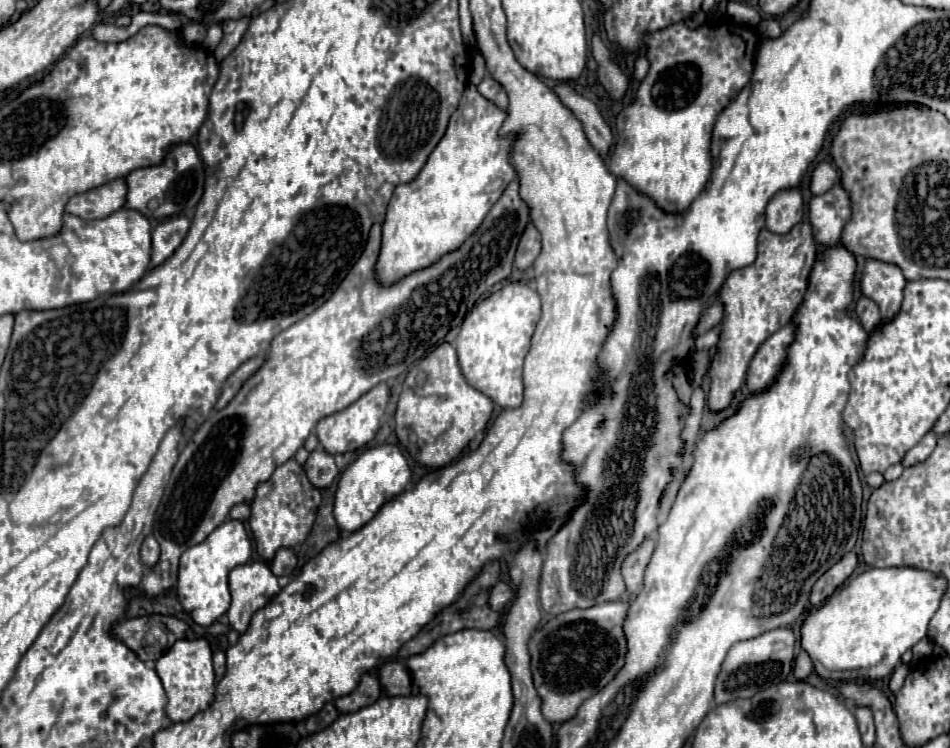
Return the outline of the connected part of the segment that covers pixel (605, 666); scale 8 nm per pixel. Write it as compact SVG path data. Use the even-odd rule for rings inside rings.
M603 602L587 610L569 610L551 618L533 634L529 642L531 670L535 688L543 698L543 714L549 722L561 724L571 720L587 698L617 678L627 654L623 632L627 610L627 602Z

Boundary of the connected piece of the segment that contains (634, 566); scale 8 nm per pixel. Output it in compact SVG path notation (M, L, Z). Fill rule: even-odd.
M647 538L625 562L623 562L623 578L629 594L637 594L643 588L645 568L655 552L655 538Z

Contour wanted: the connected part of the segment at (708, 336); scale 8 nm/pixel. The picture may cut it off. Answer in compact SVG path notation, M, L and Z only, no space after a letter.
M717 324L711 330L707 330L703 336L697 336L697 350L701 350L701 348L715 348L715 344L719 342L721 330L723 330L721 324Z

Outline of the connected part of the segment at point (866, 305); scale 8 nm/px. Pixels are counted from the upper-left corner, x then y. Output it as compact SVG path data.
M867 296L859 298L859 302L855 306L855 312L857 312L857 316L859 316L859 320L861 320L861 324L863 324L863 328L867 332L871 332L881 322L879 306L871 298L867 298Z

